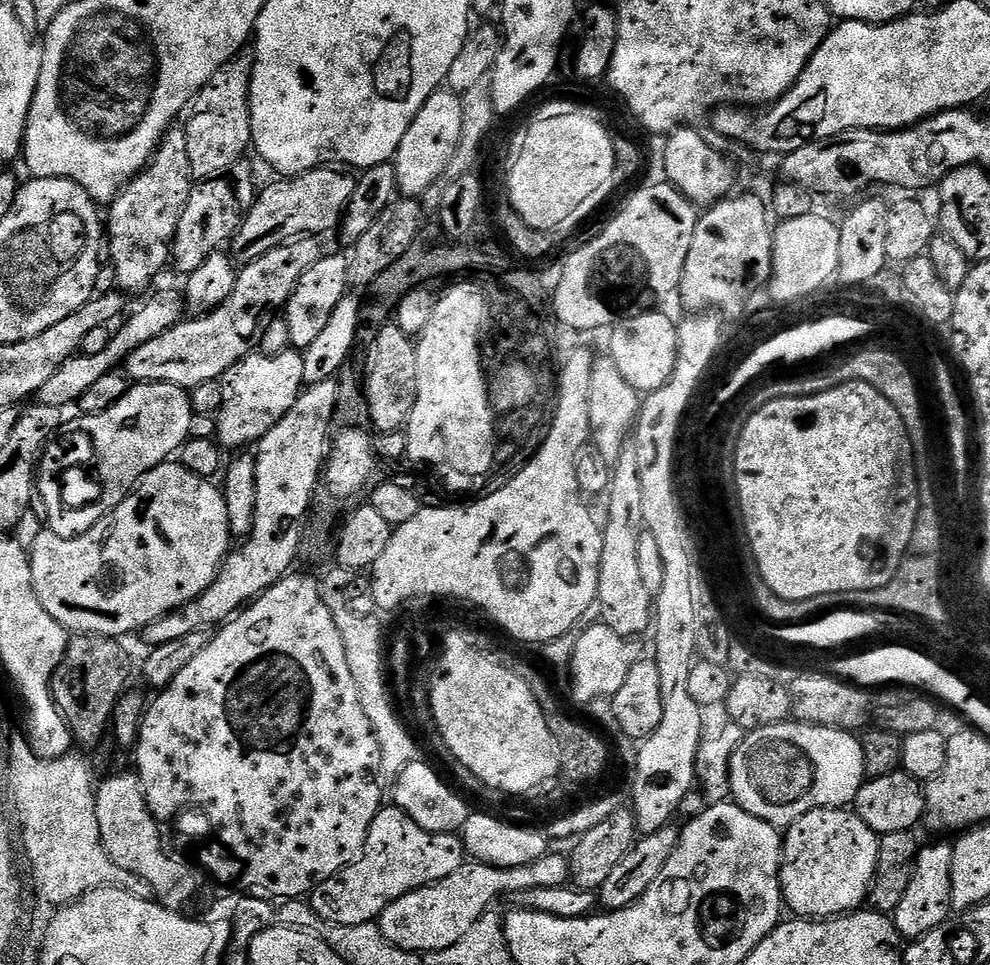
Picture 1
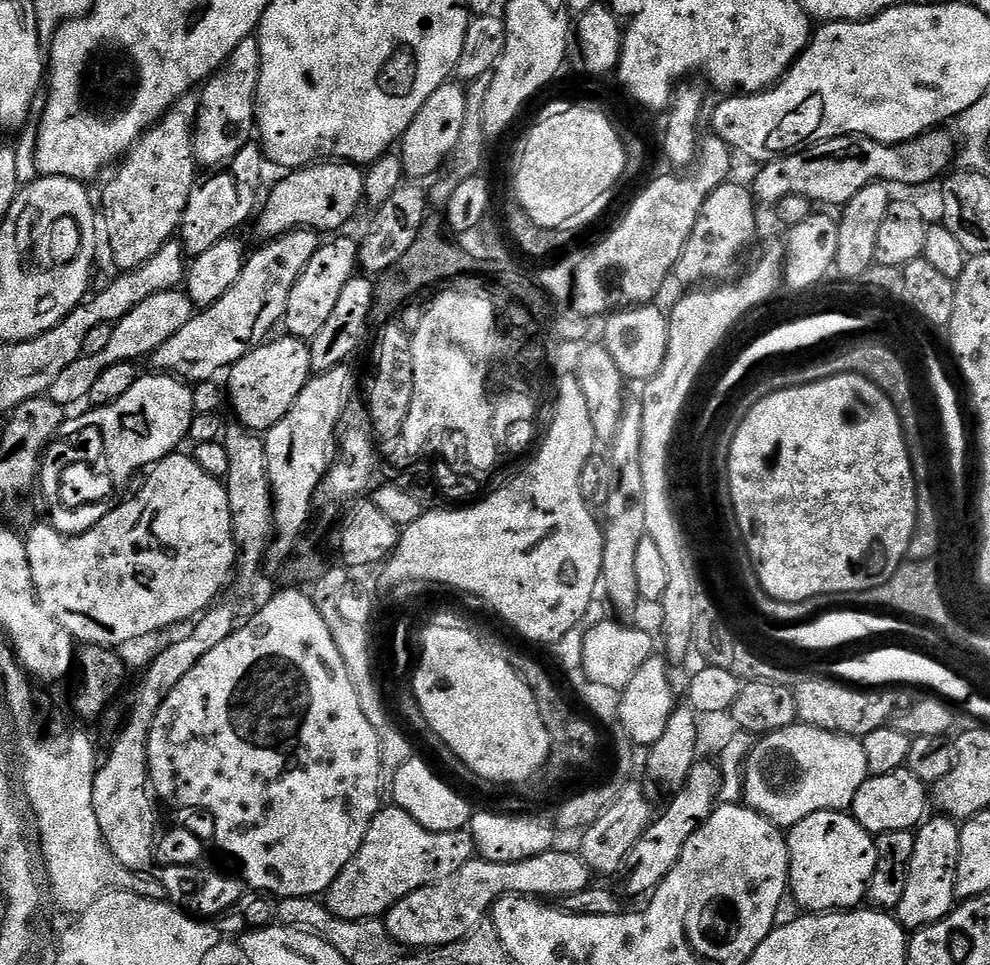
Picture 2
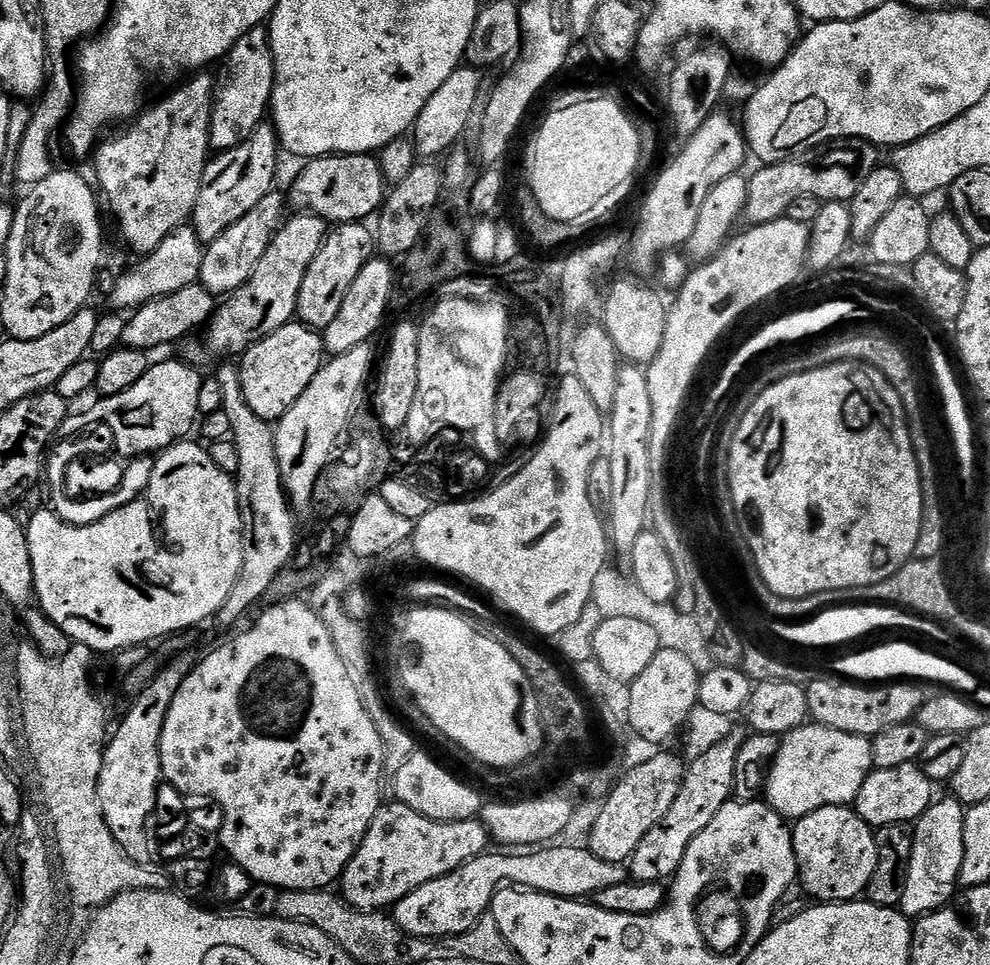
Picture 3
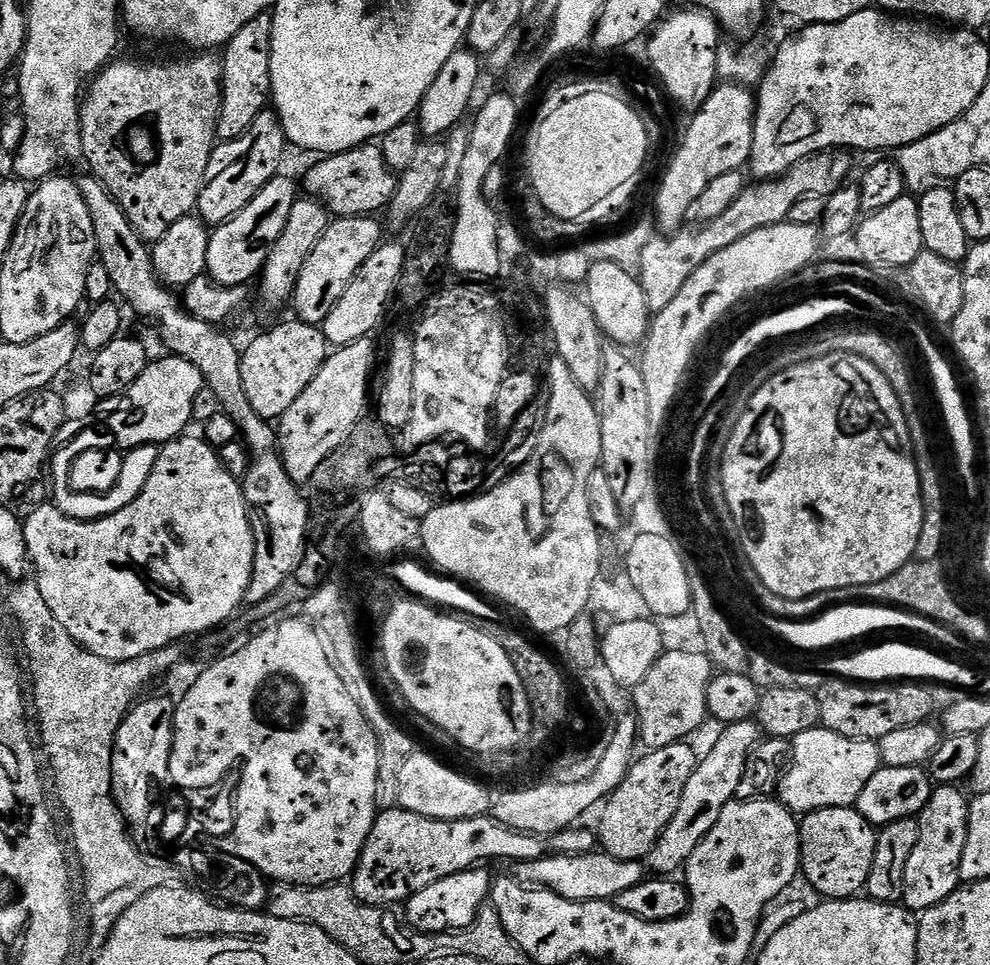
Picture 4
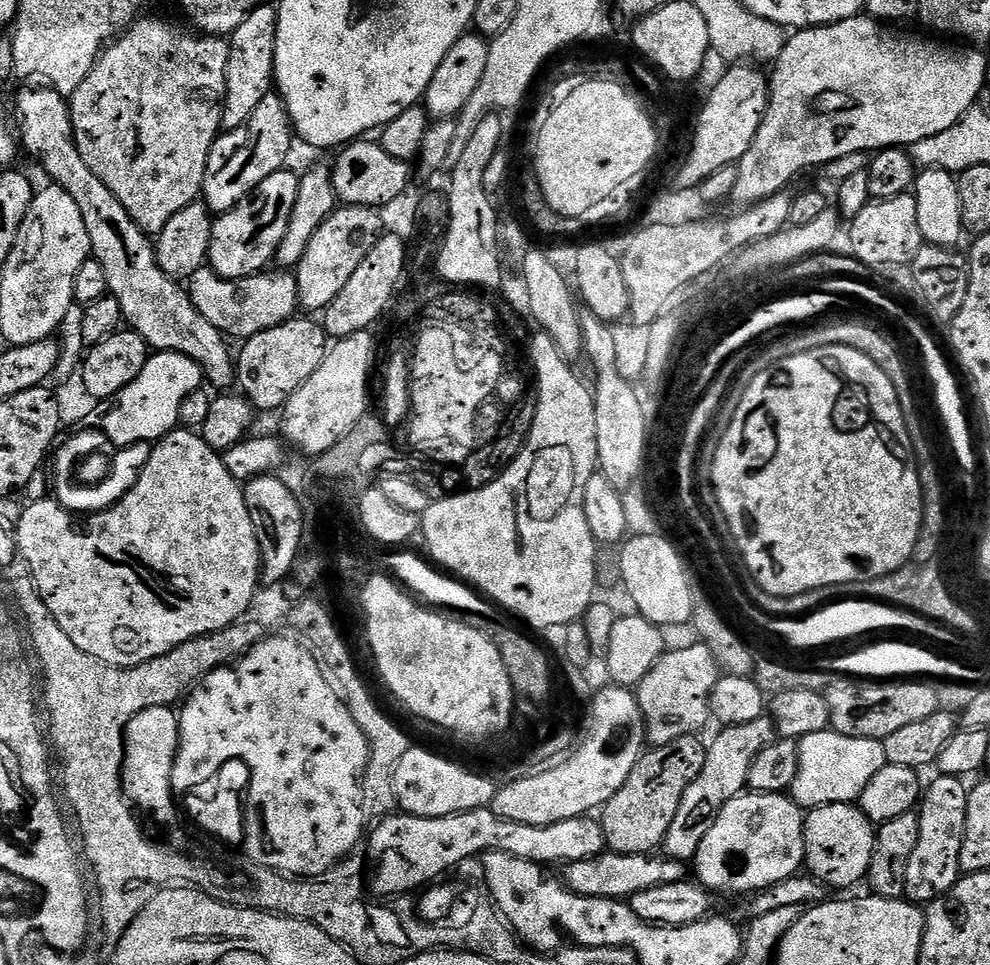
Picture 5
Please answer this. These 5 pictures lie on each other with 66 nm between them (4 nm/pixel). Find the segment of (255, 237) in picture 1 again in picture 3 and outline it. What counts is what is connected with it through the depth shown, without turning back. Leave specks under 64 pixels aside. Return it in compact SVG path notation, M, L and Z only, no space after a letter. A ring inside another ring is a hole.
M375 155L317 156L305 164L292 184L292 200L290 196L291 207L293 204L297 213L321 216L332 226L364 222L379 213L386 181Z

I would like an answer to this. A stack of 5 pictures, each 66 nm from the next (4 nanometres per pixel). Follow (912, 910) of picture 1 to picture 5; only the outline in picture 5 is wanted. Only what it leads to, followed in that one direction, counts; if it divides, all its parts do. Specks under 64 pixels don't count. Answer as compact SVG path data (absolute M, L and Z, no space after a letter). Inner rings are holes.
M937 775L932 785L925 787L918 805L920 829L918 830L918 846L914 846L914 854L910 854L910 863L906 866L906 886L904 896L917 906L927 906L939 896L944 896L961 878L960 859L962 858L962 842L966 830L966 810L968 809L969 785L959 776Z

